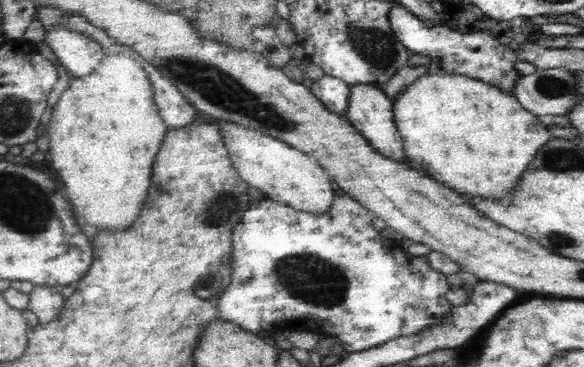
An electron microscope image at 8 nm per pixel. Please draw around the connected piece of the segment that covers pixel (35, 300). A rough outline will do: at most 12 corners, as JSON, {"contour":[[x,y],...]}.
{"contour":[[33,285],[29,309],[40,323],[61,311],[66,298],[57,286]]}

